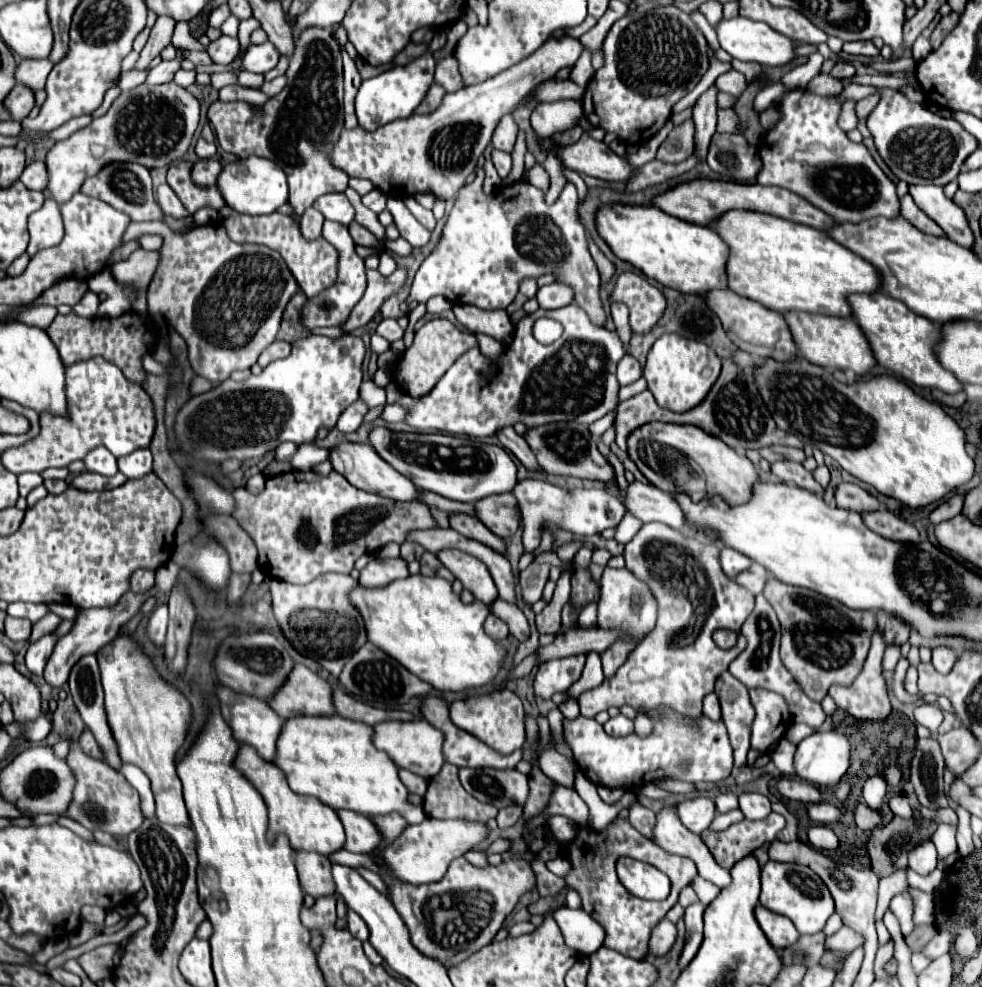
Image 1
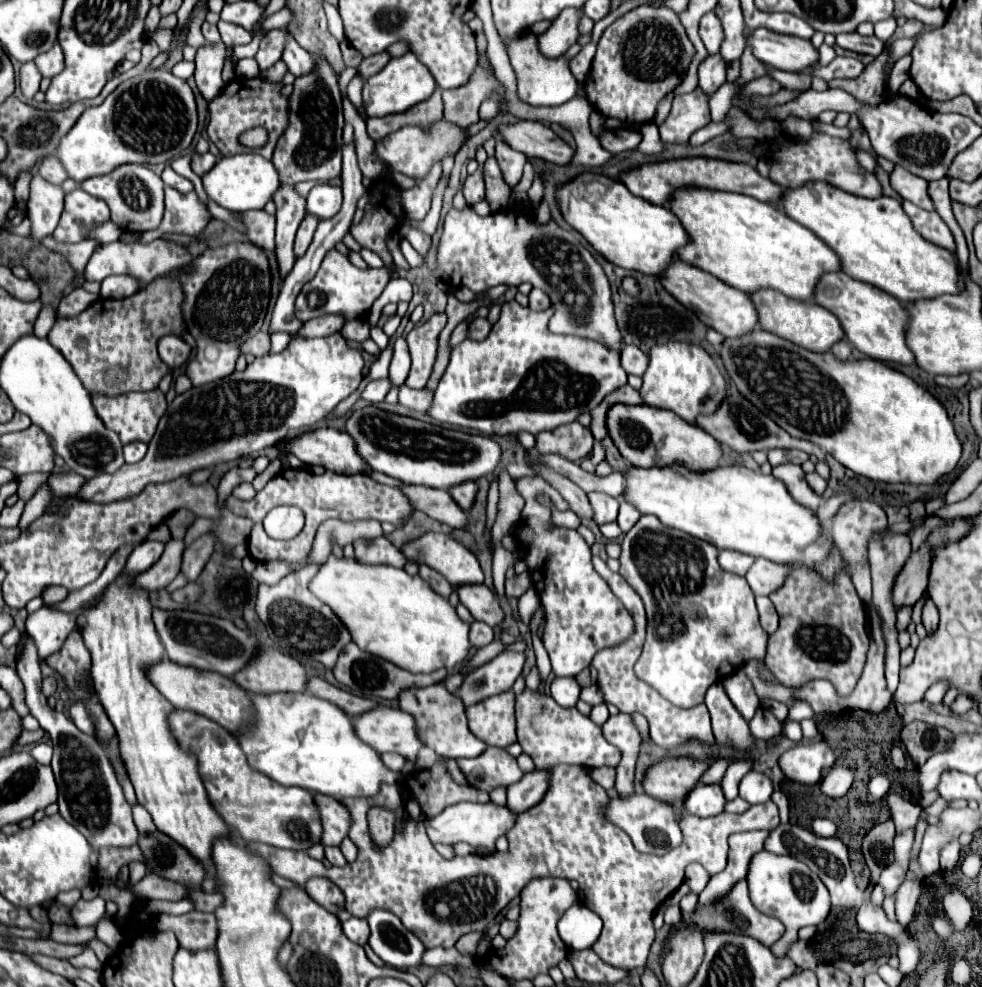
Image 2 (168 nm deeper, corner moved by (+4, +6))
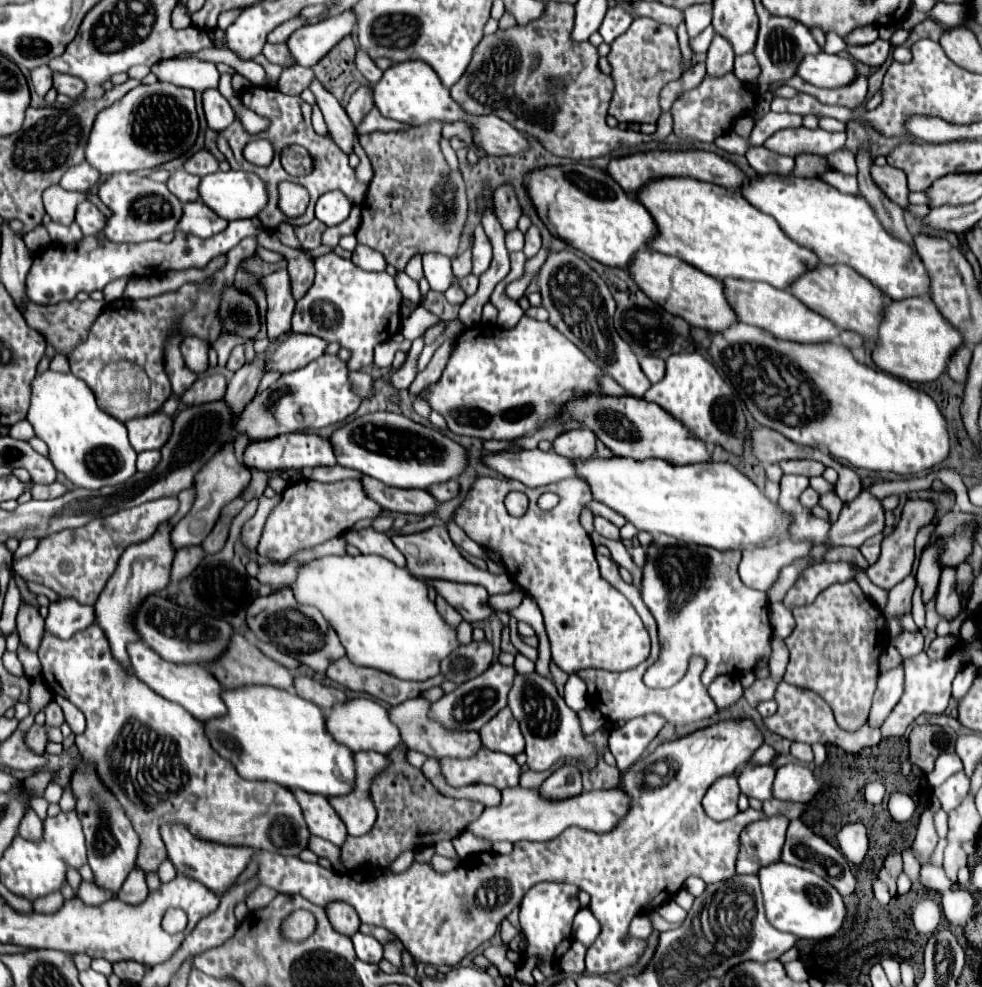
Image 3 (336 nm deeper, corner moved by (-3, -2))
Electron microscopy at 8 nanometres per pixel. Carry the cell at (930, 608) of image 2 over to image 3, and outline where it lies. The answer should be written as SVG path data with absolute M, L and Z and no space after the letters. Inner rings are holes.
M945 568L937 586L935 610L945 622L953 622L961 612L961 596L955 590L955 568Z

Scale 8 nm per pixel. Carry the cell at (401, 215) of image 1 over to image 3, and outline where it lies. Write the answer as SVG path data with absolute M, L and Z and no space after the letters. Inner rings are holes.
M429 252L423 256L423 270L431 290L445 292L451 286L451 258Z

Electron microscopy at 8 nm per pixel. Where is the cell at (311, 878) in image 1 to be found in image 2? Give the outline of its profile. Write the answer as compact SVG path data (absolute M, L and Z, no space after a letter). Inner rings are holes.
M312 878L312 880L308 880L308 884L304 886L304 890L308 892L308 896L314 902L318 902L328 912L338 914L340 910L344 910L344 894L330 880Z

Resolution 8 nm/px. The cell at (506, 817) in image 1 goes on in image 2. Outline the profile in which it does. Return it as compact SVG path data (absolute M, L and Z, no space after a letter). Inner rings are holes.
M534 770L530 774L524 774L522 780L508 786L508 806L516 814L526 812L528 808L534 808L546 796L550 786L548 780L550 780L550 774L544 770Z

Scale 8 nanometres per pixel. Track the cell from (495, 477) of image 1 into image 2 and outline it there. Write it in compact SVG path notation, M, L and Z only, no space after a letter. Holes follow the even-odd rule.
M364 406L354 410L346 420L344 432L350 434L356 452L372 470L392 476L404 484L422 484L446 490L452 484L476 480L494 472L496 464L500 462L500 446L490 438L448 430L416 418L386 412L378 406Z

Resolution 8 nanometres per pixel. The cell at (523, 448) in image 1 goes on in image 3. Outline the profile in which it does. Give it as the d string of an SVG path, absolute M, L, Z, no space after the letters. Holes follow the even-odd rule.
M595 516L593 524L595 524L595 532L599 532L601 536L611 538L611 540L619 540L619 528L615 528L609 520L605 520L601 516Z

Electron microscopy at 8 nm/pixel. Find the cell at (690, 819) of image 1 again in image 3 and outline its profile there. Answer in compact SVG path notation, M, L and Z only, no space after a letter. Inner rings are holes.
M723 776L707 790L703 798L703 810L717 822L729 820L739 812L737 798L739 798L739 786L735 776Z

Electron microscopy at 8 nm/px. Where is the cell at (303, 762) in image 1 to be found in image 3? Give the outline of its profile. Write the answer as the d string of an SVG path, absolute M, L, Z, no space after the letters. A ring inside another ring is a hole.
M243 686L239 690L225 690L223 700L227 704L227 714L219 720L205 722L205 730L211 746L219 750L223 758L235 764L241 778L269 780L285 788L301 788L305 792L321 794L327 798L345 796L355 790L355 752L345 744L335 742L335 738L327 730L325 712L317 704L303 700L295 692L277 690L271 686Z

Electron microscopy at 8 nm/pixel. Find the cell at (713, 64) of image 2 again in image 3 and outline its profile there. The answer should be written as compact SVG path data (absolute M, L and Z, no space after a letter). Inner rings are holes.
M715 36L715 40L711 42L711 48L707 52L707 76L725 76L729 72L733 72L733 60L735 60L735 54L733 54L733 48L731 44L721 38L721 36Z

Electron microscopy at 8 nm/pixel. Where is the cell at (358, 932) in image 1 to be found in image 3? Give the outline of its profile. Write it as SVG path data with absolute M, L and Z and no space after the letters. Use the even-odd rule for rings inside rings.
M357 932L355 936L351 936L351 940L353 940L355 952L361 960L377 964L383 958L383 946L373 936L365 936L365 934Z

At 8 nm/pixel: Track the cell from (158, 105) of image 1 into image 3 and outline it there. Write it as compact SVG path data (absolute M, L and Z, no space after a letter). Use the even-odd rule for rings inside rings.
M167 82L139 84L127 92L113 106L101 110L95 118L89 142L85 148L85 162L99 170L101 176L119 172L151 170L165 162L171 162L191 150L199 134L199 120L195 110L193 90ZM167 124L167 134L165 134Z

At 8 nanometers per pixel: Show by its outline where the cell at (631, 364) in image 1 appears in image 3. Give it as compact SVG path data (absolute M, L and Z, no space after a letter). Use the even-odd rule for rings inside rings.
M641 358L639 364L641 364L641 370L649 378L651 384L659 382L665 376L665 362L659 358Z

